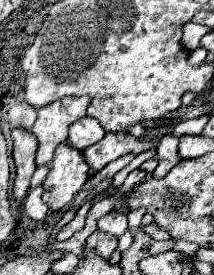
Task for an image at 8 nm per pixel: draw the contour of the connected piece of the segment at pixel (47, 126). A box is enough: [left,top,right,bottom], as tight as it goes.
[31,97,89,165]

